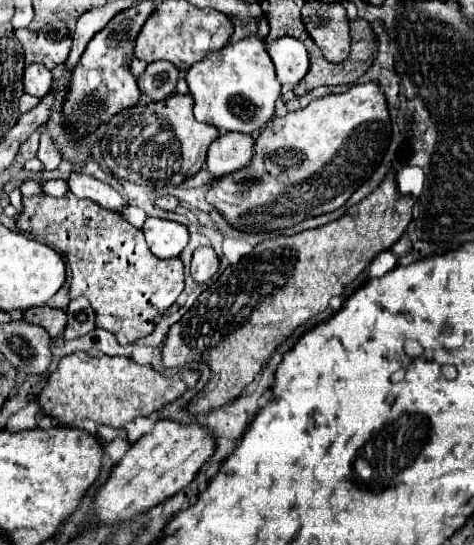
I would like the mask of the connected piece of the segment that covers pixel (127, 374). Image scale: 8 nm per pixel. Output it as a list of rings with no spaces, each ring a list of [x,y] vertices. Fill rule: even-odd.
[[[75,352],[61,358],[55,372],[49,374],[37,402],[41,410],[59,424],[75,424],[75,420],[93,420],[121,428],[137,416],[149,416],[165,404],[179,398],[181,392],[169,392],[169,378],[155,372],[151,366],[139,366],[123,356]],[[113,422],[113,424],[109,424]]]

